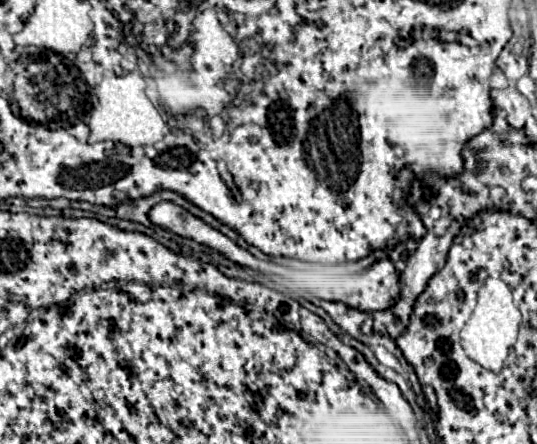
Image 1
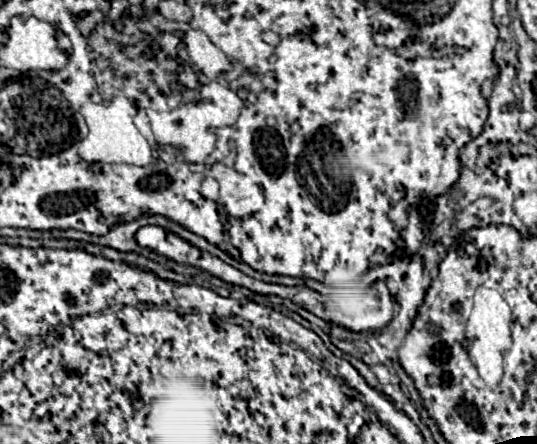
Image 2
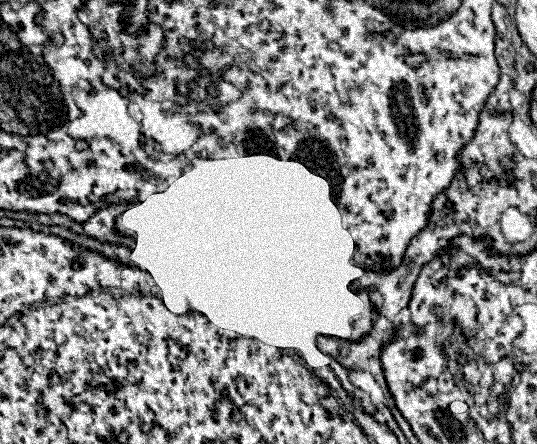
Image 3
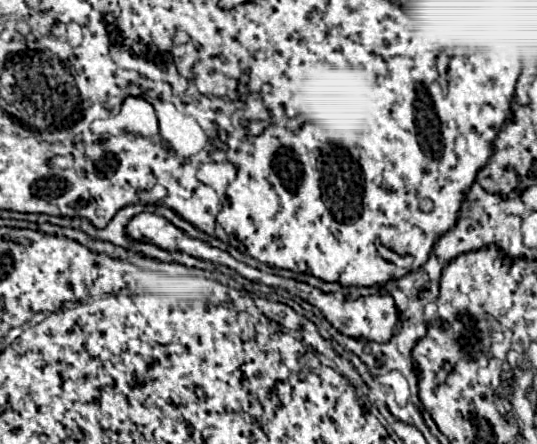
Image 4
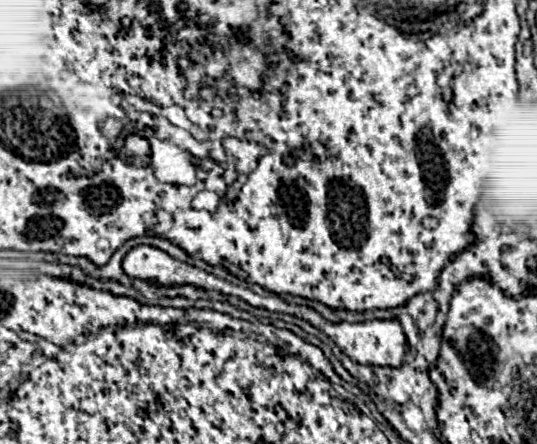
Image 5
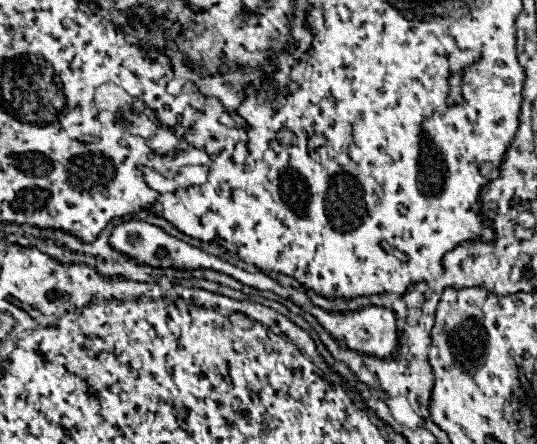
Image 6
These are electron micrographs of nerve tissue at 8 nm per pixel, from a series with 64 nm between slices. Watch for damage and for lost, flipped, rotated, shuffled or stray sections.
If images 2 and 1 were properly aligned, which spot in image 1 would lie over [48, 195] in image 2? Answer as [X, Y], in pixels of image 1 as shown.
[58, 170]

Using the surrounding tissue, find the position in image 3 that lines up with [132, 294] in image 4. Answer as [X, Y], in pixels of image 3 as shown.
[108, 297]

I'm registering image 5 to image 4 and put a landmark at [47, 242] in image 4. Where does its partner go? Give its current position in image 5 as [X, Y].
[53, 275]

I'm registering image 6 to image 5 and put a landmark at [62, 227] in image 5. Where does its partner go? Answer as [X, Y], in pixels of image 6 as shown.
[58, 195]

